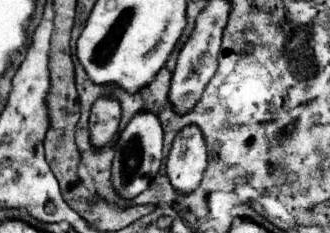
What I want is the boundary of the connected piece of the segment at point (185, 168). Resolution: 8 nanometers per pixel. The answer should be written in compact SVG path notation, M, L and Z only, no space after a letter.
M188 124L174 138L166 162L166 172L172 186L184 194L192 192L200 184L206 164L206 140L202 136L202 130L196 124Z

